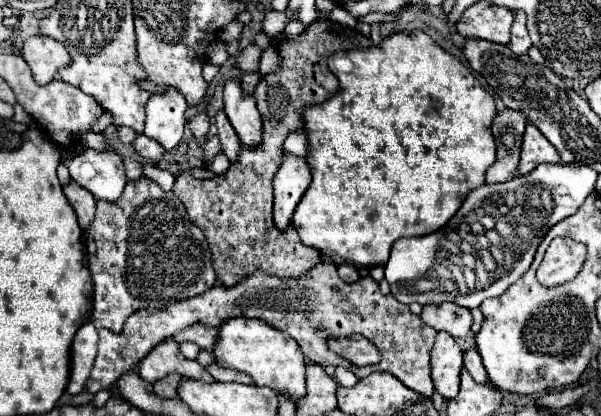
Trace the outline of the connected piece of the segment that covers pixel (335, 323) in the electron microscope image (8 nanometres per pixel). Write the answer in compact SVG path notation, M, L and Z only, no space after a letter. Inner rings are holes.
M319 263L303 277L277 277L257 271L249 277L243 277L239 285L233 285L231 289L211 287L199 297L183 299L163 309L139 309L125 321L121 333L111 333L109 329L99 331L99 353L91 379L87 381L87 391L97 393L111 387L117 377L131 371L157 343L173 337L179 329L195 323L219 327L223 321L241 315L261 319L271 327L289 333L301 347L303 355L321 367L347 367L357 377L367 377L373 371L387 371L415 393L427 399L433 397L429 351L437 331L429 325L423 325L423 321L409 311L409 305L399 303L391 295L381 295L379 283L373 277L361 277L355 283L341 281L335 263ZM353 333L367 337L379 349L379 363L355 367L329 349L329 339L343 339Z

